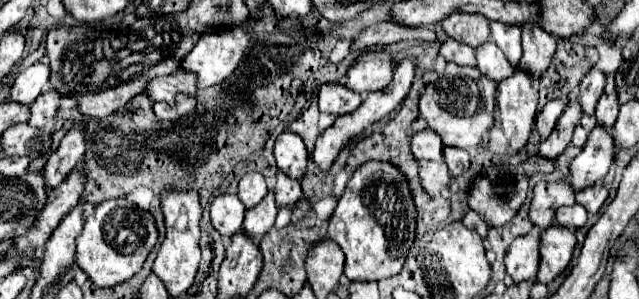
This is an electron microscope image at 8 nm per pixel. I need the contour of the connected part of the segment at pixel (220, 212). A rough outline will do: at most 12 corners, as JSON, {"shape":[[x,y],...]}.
{"shape":[[220,194],[210,206],[212,226],[234,236],[246,208],[234,194]]}

